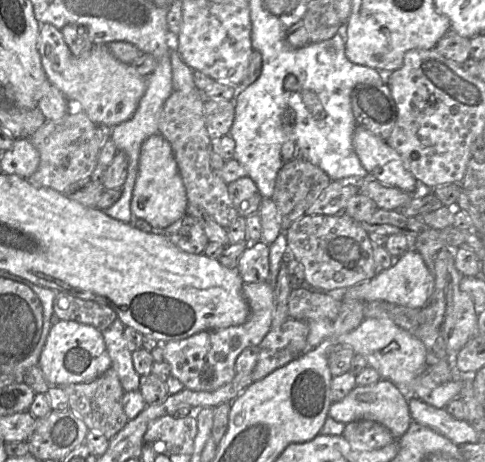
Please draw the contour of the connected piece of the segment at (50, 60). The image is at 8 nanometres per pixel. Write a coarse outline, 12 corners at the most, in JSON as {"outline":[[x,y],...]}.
{"outline":[[58,28],[37,47],[47,79],[110,129],[135,113],[146,77],[107,45],[76,57]]}

